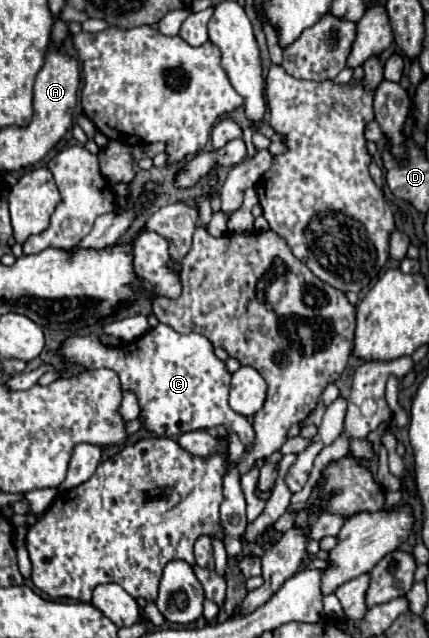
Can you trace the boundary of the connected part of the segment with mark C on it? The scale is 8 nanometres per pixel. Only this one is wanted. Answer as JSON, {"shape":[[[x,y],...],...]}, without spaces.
{"shape":[[[159,324],[157,328],[151,328],[147,334],[143,334],[141,338],[121,344],[121,346],[107,346],[99,340],[97,334],[89,334],[89,336],[71,336],[65,338],[63,344],[59,346],[59,356],[71,364],[79,364],[85,370],[99,370],[99,368],[109,368],[119,376],[121,382],[121,390],[123,392],[133,392],[137,396],[141,414],[139,420],[143,424],[143,430],[153,432],[157,436],[177,436],[183,434],[185,430],[209,430],[215,428],[219,424],[225,424],[227,428],[231,428],[243,442],[245,450],[253,448],[253,440],[255,440],[255,430],[251,426],[251,422],[233,412],[229,408],[229,380],[231,374],[225,368],[225,362],[219,360],[213,354],[213,344],[201,336],[201,334],[177,334],[171,326],[167,324]]]}

